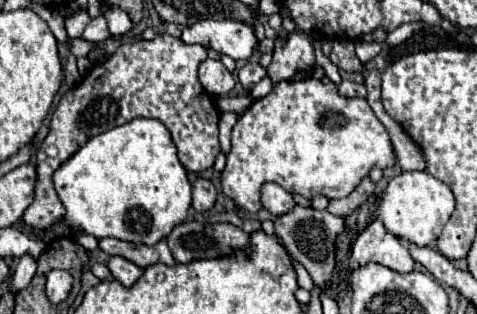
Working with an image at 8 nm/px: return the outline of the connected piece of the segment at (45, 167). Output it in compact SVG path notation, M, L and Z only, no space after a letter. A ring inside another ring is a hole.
M159 34L151 42L121 44L107 62L91 68L85 80L77 88L71 88L53 112L51 130L37 152L35 200L25 210L23 222L33 228L47 228L61 218L63 206L51 182L53 172L91 136L127 124L133 118L161 120L171 132L177 156L189 174L203 174L209 170L221 152L217 138L219 110L209 94L205 110L205 90L197 76L197 68L203 60L207 60L207 50L203 46L191 46L181 38ZM49 146L57 148L55 156L47 154Z

